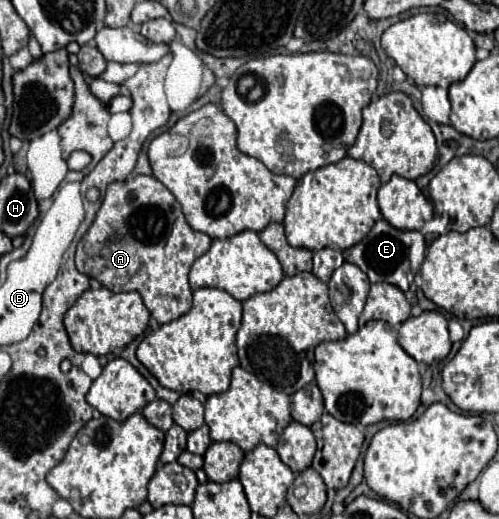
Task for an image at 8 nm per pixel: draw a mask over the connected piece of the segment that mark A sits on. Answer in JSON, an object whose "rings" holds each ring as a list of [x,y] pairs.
{"rings":[[[132,176],[108,186],[90,230],[78,242],[76,268],[112,292],[140,292],[158,324],[166,324],[190,310],[188,272],[210,244],[210,236],[188,226],[180,204],[160,180],[154,176]]]}

